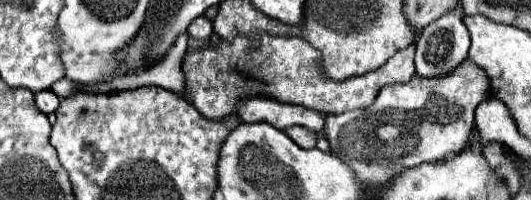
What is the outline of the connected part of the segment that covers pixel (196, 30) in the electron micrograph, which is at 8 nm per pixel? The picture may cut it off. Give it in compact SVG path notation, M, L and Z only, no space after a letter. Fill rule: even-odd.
M197 17L187 29L187 35L193 37L193 39L199 39L199 41L207 41L211 37L211 33L213 33L211 21L205 19L205 17Z

